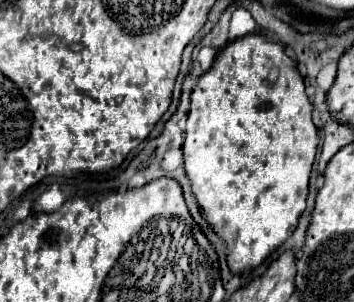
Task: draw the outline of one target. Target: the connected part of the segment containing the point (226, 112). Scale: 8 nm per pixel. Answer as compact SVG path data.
M248 33L244 37L238 37L238 39L230 41L216 55L214 65L206 73L202 73L198 77L198 83L196 83L196 87L192 91L190 111L188 111L188 125L186 125L186 139L184 139L184 145L182 145L184 167L186 167L186 175L192 181L192 191L196 195L196 199L198 199L198 205L206 213L206 219L210 221L214 231L226 241L226 247L228 247L228 267L234 273L242 273L246 269L258 267L276 247L280 247L294 233L294 229L298 225L298 217L306 209L308 179L310 179L310 171L312 171L312 163L314 163L314 155L316 155L316 147L318 147L318 129L312 123L312 103L310 103L310 99L308 99L304 89L306 89L304 77L298 71L296 59L286 55L284 45L276 43L276 41L270 41L262 33Z

